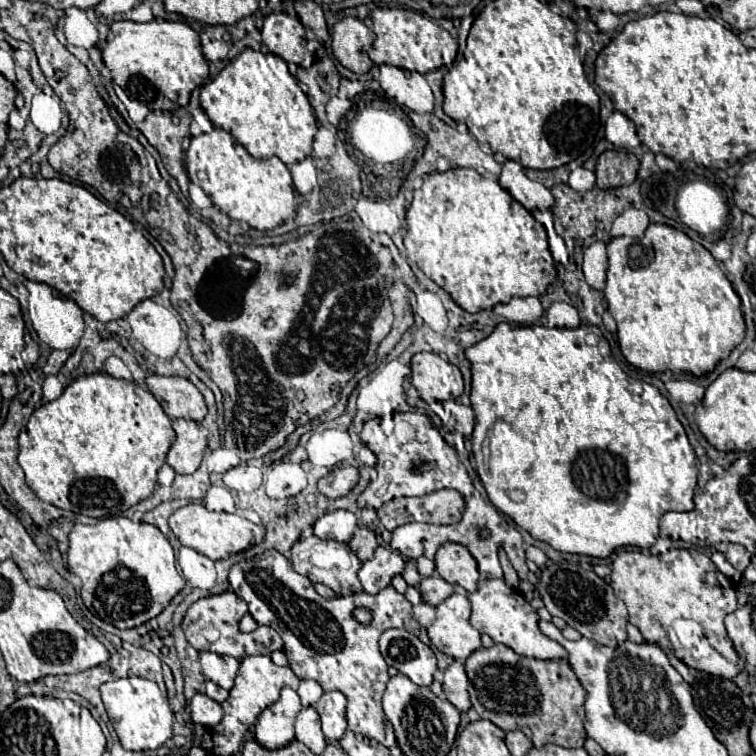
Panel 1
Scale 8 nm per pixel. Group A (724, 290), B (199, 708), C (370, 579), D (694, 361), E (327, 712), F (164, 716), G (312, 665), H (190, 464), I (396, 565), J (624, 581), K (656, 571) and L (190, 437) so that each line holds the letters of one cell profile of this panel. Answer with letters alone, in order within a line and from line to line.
A D
B
C I
E
F
G
H L
J K

